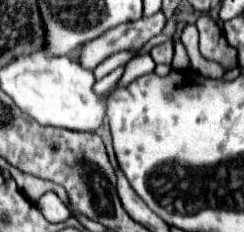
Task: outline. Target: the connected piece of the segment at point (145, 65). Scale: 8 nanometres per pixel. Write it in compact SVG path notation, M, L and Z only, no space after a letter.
M137 55L137 57L133 57L133 59L125 65L125 73L123 73L119 85L125 87L125 85L129 85L133 79L137 79L137 77L141 77L141 75L153 73L154 69L155 61L153 61L149 55Z

